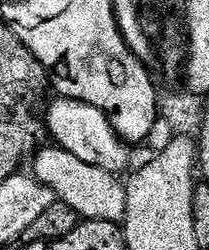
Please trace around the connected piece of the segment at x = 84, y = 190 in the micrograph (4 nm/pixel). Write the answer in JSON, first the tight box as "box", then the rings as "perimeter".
{"box":[33,147,126,225],"perimeter":[[[43,147],[37,153],[33,161],[33,175],[44,186],[51,188],[61,203],[72,206],[72,210],[76,210],[82,220],[103,220],[121,225],[126,219],[125,183],[113,172],[100,170],[100,166],[88,166],[88,162],[80,162],[80,158],[76,158],[76,154],[68,154],[68,150],[49,147]]]}

